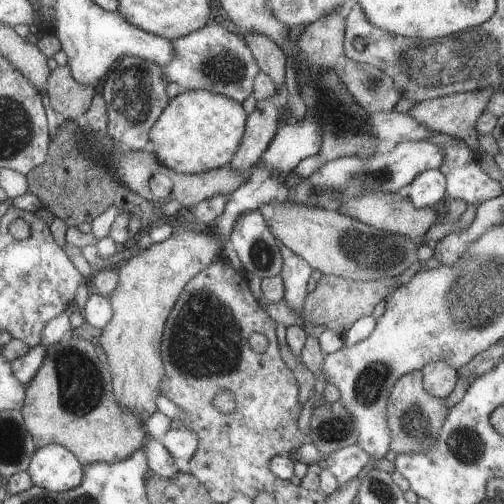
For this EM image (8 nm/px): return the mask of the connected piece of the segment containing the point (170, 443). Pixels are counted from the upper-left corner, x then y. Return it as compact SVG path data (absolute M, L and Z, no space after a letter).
M186 427L171 428L162 444L173 454L181 472L188 472L189 462L199 449L198 435Z

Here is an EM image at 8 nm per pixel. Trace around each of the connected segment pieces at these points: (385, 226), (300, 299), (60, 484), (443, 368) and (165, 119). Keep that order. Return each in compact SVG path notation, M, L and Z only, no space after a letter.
M373 192L359 197L347 197L338 194L337 197L341 202L338 212L389 233L401 234L413 239L416 237L422 239L424 234L430 230L430 226L436 222L433 207L416 207L410 198L402 197L397 192Z
M282 244L279 245L279 249L283 258L280 276L285 284L284 299L301 316L304 300L307 300L306 286L308 286L308 280L314 270L310 268L308 261L297 255L292 249Z
M52 443L34 452L27 471L37 487L63 493L75 489L83 481L80 463L67 447Z
M446 361L431 362L420 369L423 372L423 385L439 399L445 399L456 388L458 371Z
M189 90L170 100L150 130L149 149L164 166L187 175L228 166L242 144L247 116L242 104L207 90Z

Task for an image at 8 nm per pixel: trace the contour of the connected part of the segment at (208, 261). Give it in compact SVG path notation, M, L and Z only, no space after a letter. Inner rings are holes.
M181 219L170 238L154 243L150 249L137 252L117 266L117 288L108 296L113 308L110 322L96 338L106 353L112 369L112 386L119 405L137 415L142 423L158 411L156 396L165 378L162 357L164 330L175 302L188 281L220 259L222 244L207 235L203 227L190 226Z

